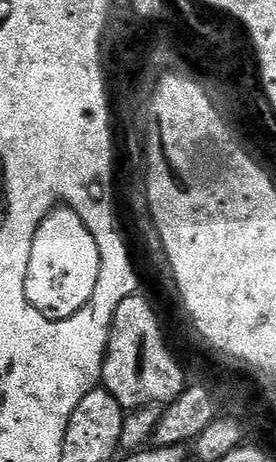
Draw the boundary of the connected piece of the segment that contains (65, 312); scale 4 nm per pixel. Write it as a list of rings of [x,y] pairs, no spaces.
[[[63,205],[49,211],[48,216],[38,225],[30,249],[30,265],[26,269],[26,285],[24,286],[30,305],[48,319],[74,317],[74,313],[78,313],[78,309],[85,307],[94,297],[94,285],[98,285],[99,272],[98,245],[90,229],[86,229],[82,217],[78,217],[78,213],[72,208]]]

